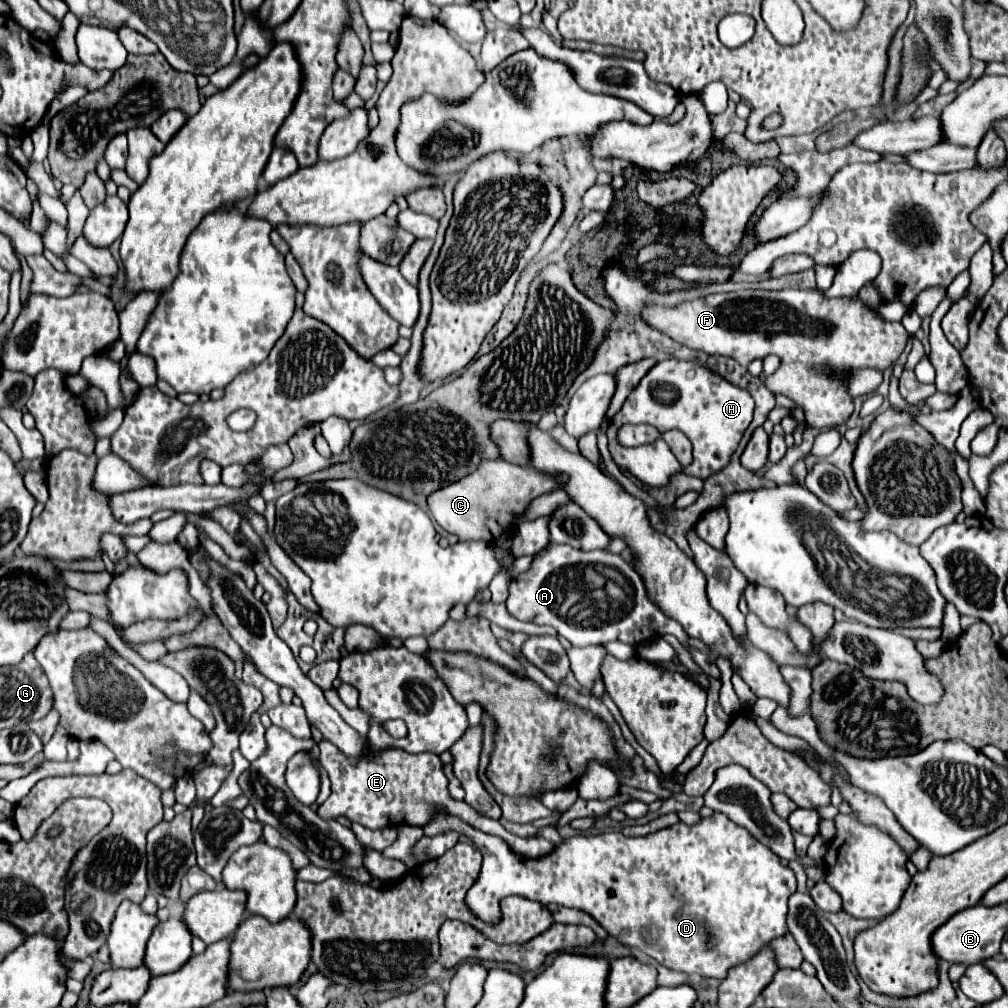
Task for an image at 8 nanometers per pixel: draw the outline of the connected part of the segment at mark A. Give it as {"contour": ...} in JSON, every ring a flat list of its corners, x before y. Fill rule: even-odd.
{"contour":[[551,544,545,552,541,552,541,554,531,562,531,568,529,568,527,572,521,572,517,578,511,580,506,607,509,610,509,614,515,616,517,620,553,626,563,638,567,638,567,640,571,642,571,646,579,646,579,648,591,646,591,644,603,646,603,644,613,642,613,640,619,640,619,642,637,646,637,644,655,640,655,638,665,636,665,634,677,636,677,640,679,640,683,646,687,646,687,640,689,640,689,636,685,634,685,630,681,630,681,626,677,626,677,622,673,622,671,618,667,618,667,616,647,598,643,580,641,580,639,574,633,570,633,566,631,566,627,560,623,560,621,556,609,554,609,552,583,552,583,550,577,550,577,548,571,548,571,546],[587,566,591,566,593,572,597,570,601,576,607,578,605,590,603,590,603,586,601,586,601,588,585,588,585,586,581,586,581,578,585,576,585,568,587,568],[571,580,577,580,577,582,579,582,577,588,571,588,571,586,573,586]]}

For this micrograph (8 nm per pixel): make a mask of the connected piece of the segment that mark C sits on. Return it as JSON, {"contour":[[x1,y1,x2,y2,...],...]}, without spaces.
{"contour":[[503,458,485,460,473,474,461,478,461,482,429,494,427,506,433,520,443,530,459,536,459,540,487,540,493,544,503,532,513,532,515,514,521,514,533,498,557,490,557,484,561,484,559,478,547,478,529,466,515,466]]}

